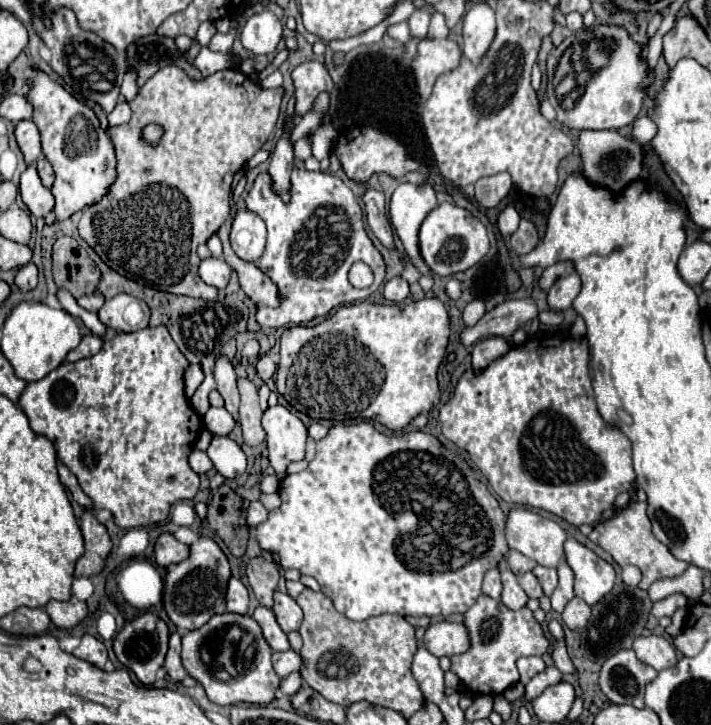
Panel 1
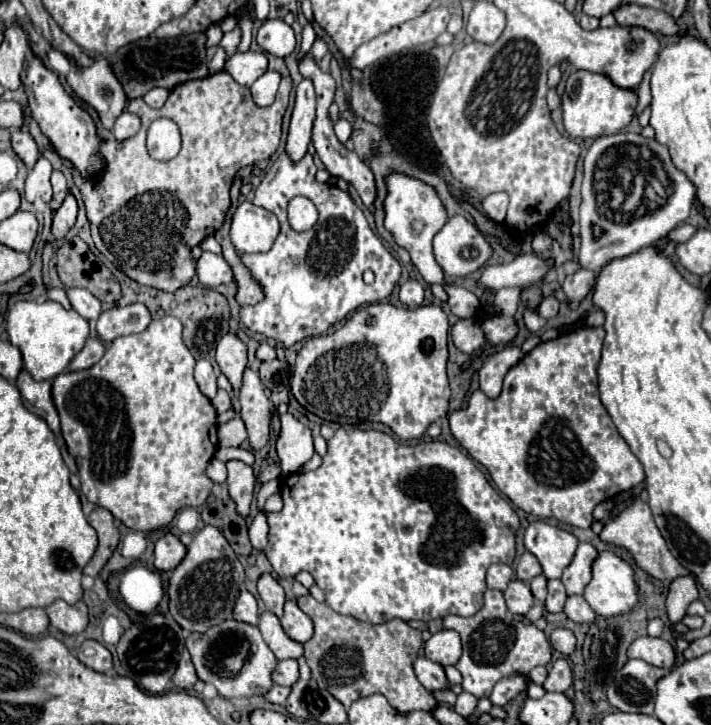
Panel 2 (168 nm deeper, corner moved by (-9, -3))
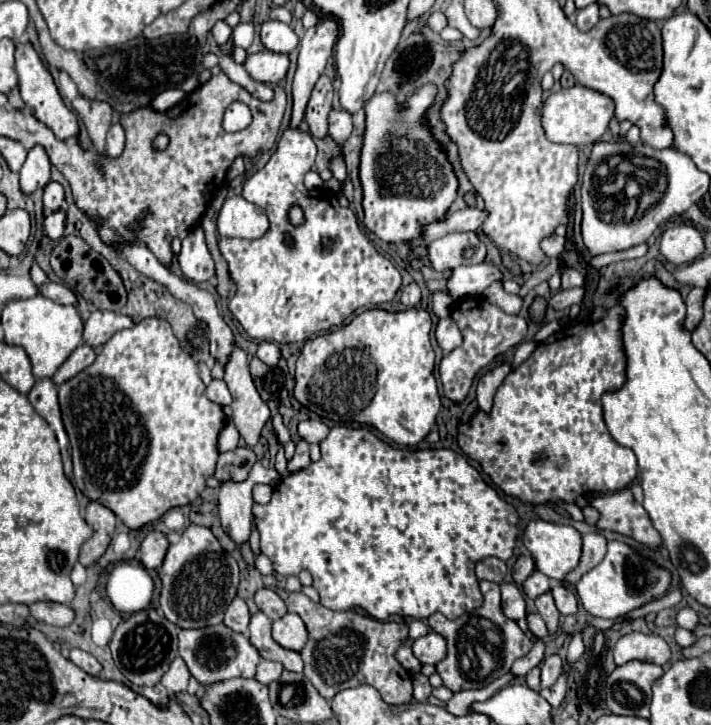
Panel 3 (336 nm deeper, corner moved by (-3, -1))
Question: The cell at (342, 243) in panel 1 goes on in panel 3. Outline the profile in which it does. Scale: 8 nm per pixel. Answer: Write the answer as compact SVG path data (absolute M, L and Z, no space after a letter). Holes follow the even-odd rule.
M287 128L269 162L245 182L241 194L247 202L257 202L257 206L267 212L269 230L257 240L219 238L219 250L227 260L229 276L237 286L235 296L229 300L229 310L241 322L243 330L255 340L277 344L307 340L313 334L341 326L359 308L375 308L383 302L391 302L401 288L399 270L371 246L369 238L359 228L355 214L349 208L339 206L337 194L329 188L307 190L303 186L303 176L313 168L315 156L317 146L313 136L301 132L299 128ZM293 206L299 206L305 214L305 222L301 226L293 226L289 222L289 208ZM285 234L295 238L291 248L283 244Z

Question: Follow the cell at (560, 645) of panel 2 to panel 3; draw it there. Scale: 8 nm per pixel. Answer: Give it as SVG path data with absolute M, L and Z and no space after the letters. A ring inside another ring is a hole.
M535 612L527 614L527 624L529 624L529 630L533 632L533 636L537 636L537 638L547 638L547 626L545 626L545 622L539 618L539 614L535 614Z

